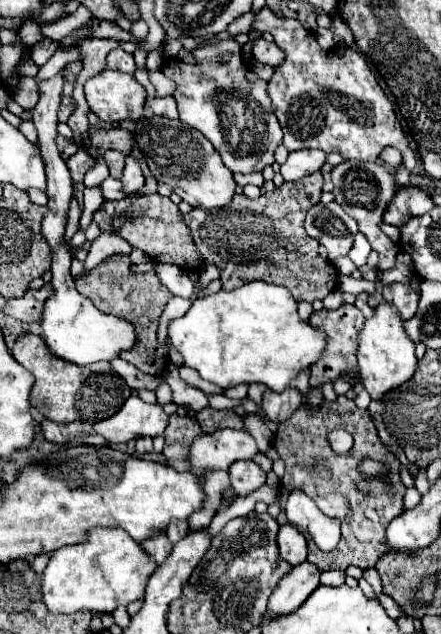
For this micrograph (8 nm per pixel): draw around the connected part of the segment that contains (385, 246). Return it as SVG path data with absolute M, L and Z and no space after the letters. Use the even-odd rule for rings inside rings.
M347 160L339 166L335 166L331 170L331 182L335 184L333 194L335 194L335 202L357 220L359 230L367 236L371 248L379 254L379 268L381 270L389 270L395 264L395 254L397 254L397 244L387 238L379 224L383 222L383 212L389 206L389 202L393 200L395 192L397 192L397 182L395 182L395 174L391 174L383 164L379 162L359 162L359 160Z

